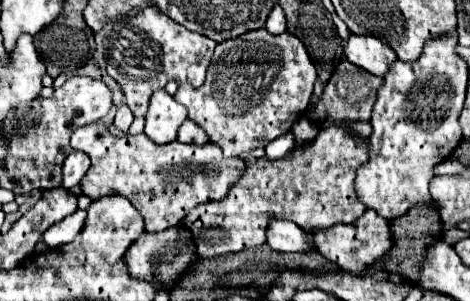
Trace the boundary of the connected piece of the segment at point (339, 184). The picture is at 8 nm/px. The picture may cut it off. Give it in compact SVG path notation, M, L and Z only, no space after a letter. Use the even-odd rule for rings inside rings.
M368 122L348 128L328 128L320 130L312 146L294 148L282 160L268 162L266 158L258 158L248 164L244 176L230 188L226 198L200 204L182 220L184 226L194 232L196 256L214 258L264 244L268 218L292 220L306 232L358 220L366 208L356 198L354 176L356 168L368 158L366 148L370 134L372 126ZM354 134L362 138L360 146L352 140Z

